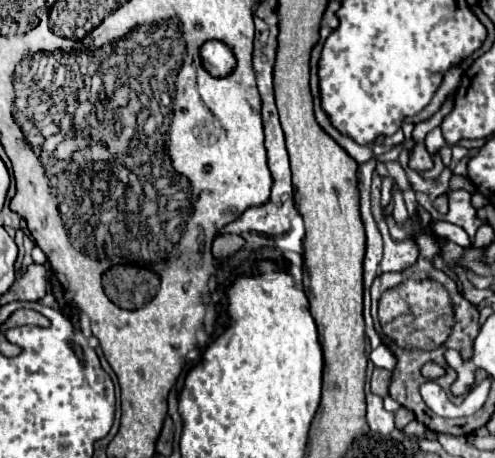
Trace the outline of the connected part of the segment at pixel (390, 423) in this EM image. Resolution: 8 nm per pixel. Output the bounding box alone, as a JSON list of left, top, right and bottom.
[366,365,395,437]

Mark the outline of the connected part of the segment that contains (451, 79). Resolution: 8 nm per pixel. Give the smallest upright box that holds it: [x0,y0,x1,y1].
[404,66,461,124]

